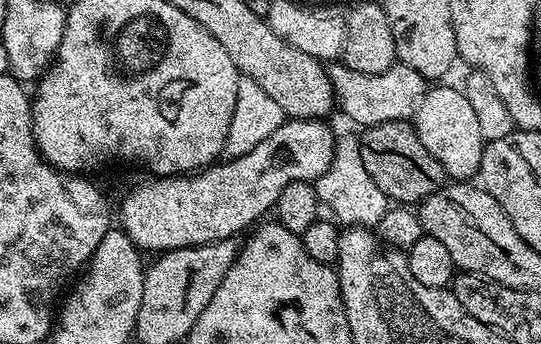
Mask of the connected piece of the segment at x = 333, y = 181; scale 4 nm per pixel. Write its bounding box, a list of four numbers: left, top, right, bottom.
[315,136,390,226]

